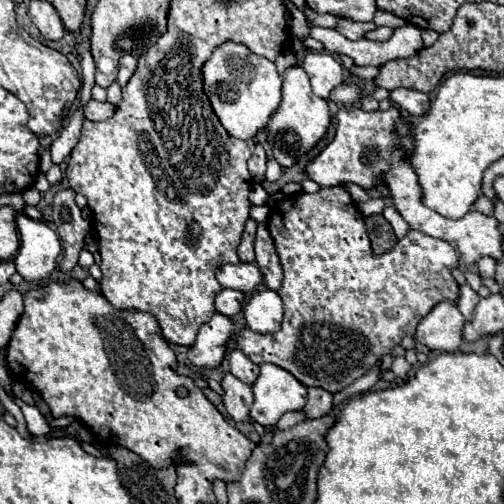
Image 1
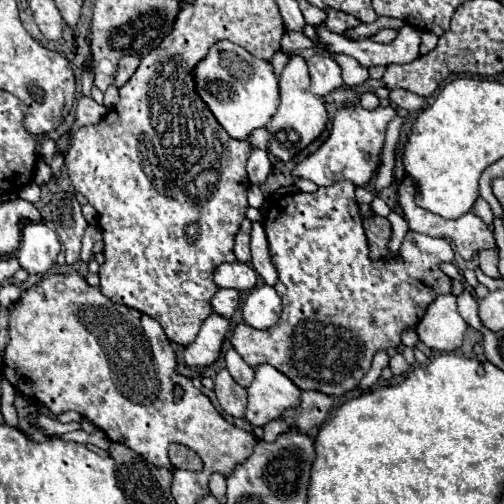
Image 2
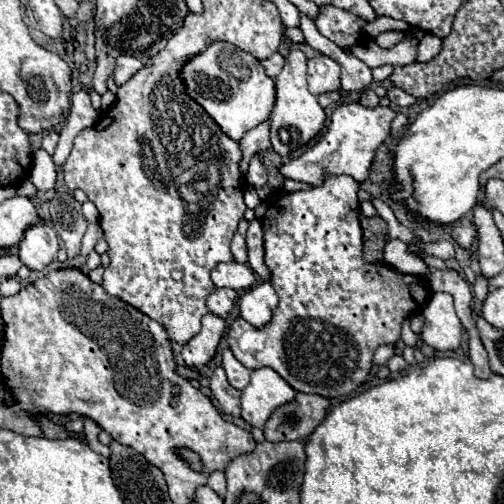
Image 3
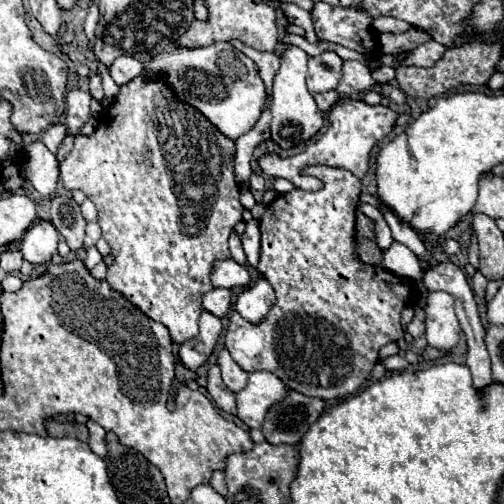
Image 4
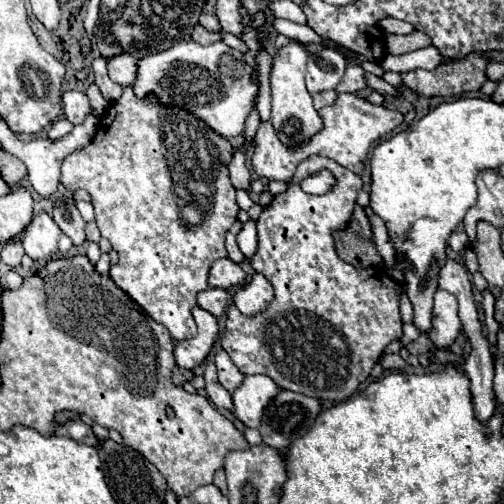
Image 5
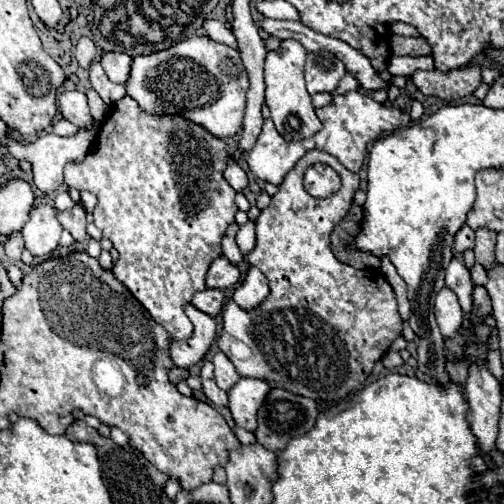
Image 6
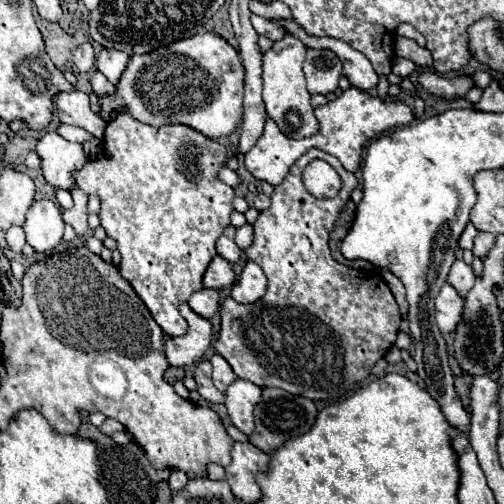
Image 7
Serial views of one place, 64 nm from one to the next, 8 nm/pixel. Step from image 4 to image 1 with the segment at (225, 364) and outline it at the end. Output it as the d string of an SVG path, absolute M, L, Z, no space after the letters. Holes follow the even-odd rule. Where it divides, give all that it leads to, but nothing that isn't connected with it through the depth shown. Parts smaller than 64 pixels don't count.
M236 348L236 350L230 352L230 372L232 372L238 380L242 380L244 384L252 386L254 380L256 380L256 376L258 376L258 372L260 372L260 368L258 368L256 364L252 364L252 362Z

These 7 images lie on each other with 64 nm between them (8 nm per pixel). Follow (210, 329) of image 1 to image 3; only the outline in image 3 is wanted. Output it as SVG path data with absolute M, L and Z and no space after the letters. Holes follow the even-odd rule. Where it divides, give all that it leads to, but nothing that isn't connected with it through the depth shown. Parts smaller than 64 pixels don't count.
M206 314L202 318L200 334L182 346L182 358L186 366L192 370L206 366L210 358L216 354L222 332L224 332L224 320L216 314Z

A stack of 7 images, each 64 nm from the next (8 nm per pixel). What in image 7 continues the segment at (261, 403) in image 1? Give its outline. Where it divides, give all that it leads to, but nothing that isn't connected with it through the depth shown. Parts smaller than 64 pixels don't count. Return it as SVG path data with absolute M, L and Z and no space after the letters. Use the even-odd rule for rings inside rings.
M234 380L226 390L226 408L232 424L242 434L252 434L254 430L254 406L260 400L260 386L248 382L248 380Z

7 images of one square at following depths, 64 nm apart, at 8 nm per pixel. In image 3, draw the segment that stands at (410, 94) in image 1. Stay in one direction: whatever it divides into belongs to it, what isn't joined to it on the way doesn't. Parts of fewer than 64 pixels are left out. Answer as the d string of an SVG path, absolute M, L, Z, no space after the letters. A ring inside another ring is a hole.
M390 86L388 92L386 92L386 96L388 96L390 102L394 102L396 106L412 106L412 104L418 102L414 96L406 94L404 90L400 90L400 88L396 88L396 86Z

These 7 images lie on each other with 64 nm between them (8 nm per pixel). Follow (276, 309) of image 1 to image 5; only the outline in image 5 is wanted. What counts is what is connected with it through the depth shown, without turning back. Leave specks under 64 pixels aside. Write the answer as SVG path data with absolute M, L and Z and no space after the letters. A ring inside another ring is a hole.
M254 272L252 280L248 280L248 282L234 294L234 304L236 304L236 308L238 308L242 314L252 316L252 314L256 314L256 312L262 312L262 310L268 306L268 302L272 300L272 296L274 296L274 292L272 292L270 282L268 282L262 274Z

